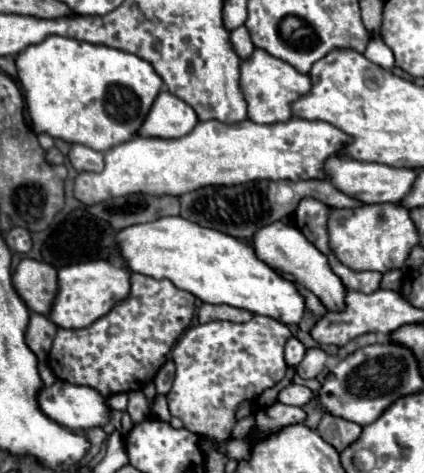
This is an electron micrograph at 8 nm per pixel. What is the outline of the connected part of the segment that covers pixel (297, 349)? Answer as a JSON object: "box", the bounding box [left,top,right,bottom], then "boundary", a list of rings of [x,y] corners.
{"box":[286,338,306,368],"boundary":[[[290,338],[286,344],[286,364],[296,368],[302,362],[304,354],[306,354],[306,346],[298,338]]]}

